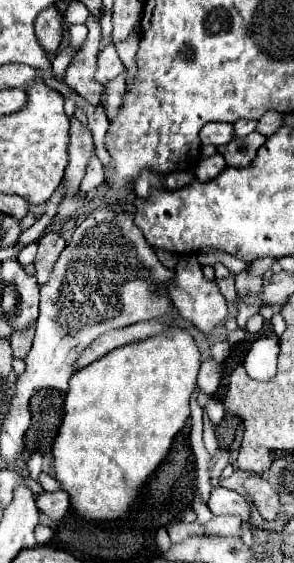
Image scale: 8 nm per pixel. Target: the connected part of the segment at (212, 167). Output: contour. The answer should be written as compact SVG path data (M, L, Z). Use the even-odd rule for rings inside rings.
M215 153L215 155L203 159L203 161L197 165L197 169L195 169L195 177L197 177L197 181L205 183L205 181L215 179L225 167L227 167L225 159L223 159L219 153Z

